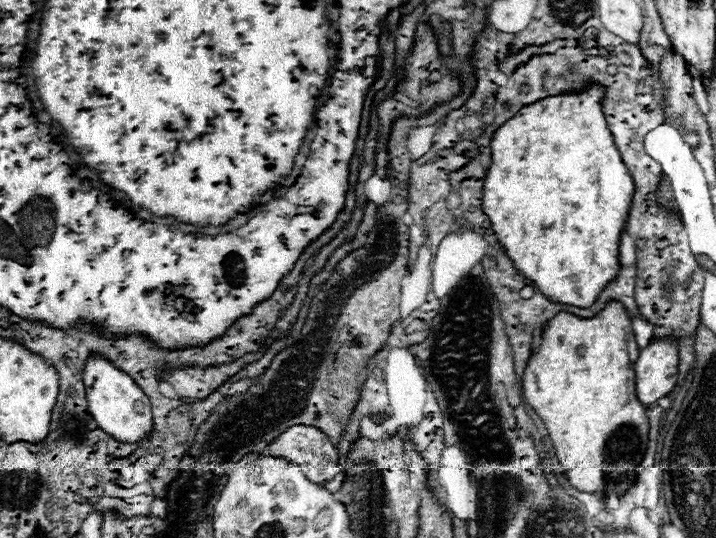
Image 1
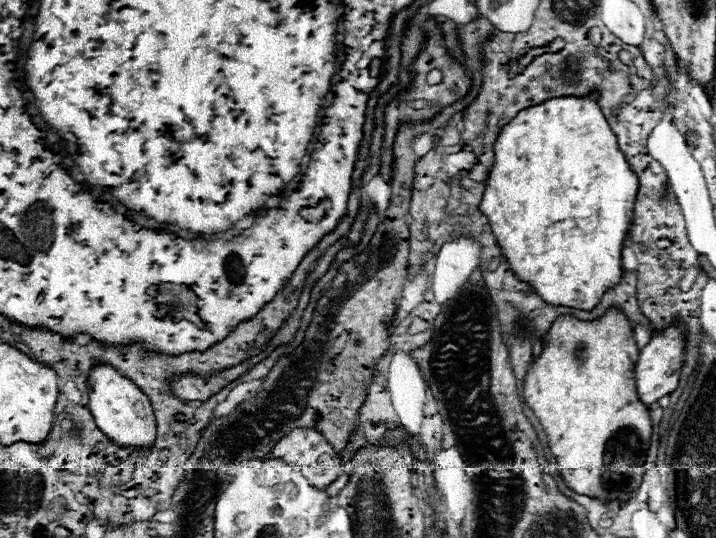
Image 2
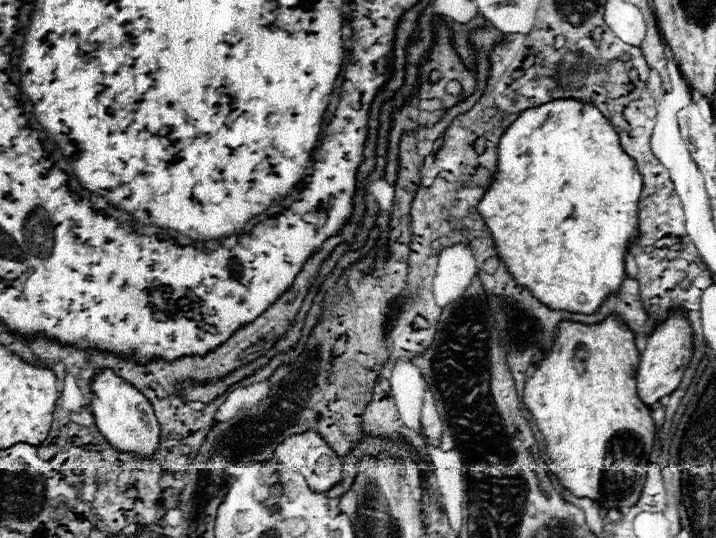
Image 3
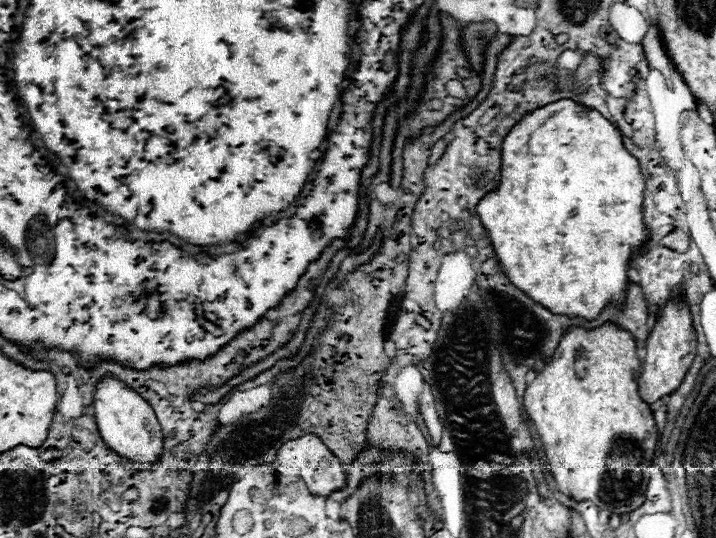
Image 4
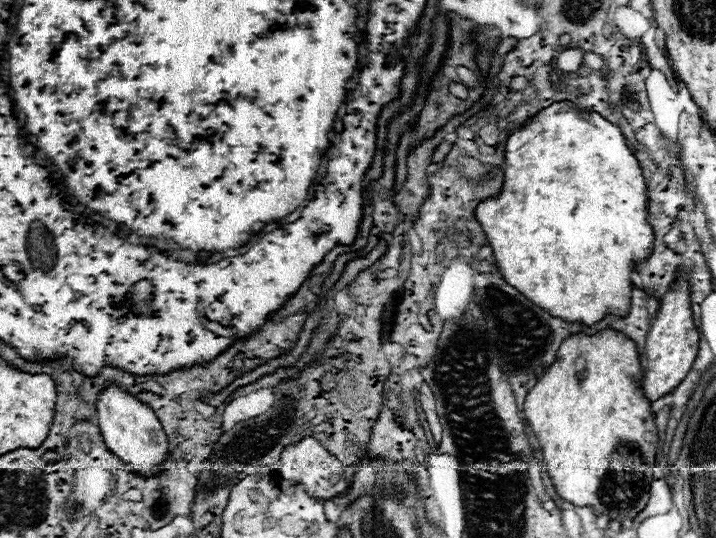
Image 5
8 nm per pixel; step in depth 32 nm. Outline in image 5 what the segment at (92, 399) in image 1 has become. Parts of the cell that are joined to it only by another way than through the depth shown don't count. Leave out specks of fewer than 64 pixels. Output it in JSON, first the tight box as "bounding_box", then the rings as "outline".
{"bounding_box":[96,384,168,474],"outline":[[[108,384],[96,400],[96,418],[106,446],[134,472],[154,474],[162,468],[168,454],[166,434],[162,432],[162,426],[152,408],[140,402],[134,394],[122,390],[118,384]]]}

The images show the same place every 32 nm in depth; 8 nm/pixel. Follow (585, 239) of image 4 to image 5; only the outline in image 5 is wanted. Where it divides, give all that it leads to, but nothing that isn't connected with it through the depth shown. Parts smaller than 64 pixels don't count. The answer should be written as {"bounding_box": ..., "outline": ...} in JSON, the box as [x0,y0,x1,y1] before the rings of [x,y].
{"bounding_box":[476,100,654,326],"outline":[[[570,100],[554,102],[548,108],[542,108],[536,116],[526,120],[518,130],[514,130],[508,136],[506,148],[504,148],[504,166],[502,168],[504,168],[504,184],[502,184],[500,194],[480,202],[476,206],[476,218],[486,232],[486,238],[490,242],[492,252],[494,252],[496,266],[498,266],[500,274],[506,278],[506,282],[512,284],[514,288],[518,288],[526,298],[534,300],[534,304],[538,304],[540,308],[546,308],[546,312],[550,312],[552,316],[560,316],[560,318],[570,320],[570,322],[584,322],[590,326],[590,324],[598,322],[606,312],[624,316],[630,308],[630,288],[632,288],[630,272],[638,260],[648,258],[648,254],[652,252],[654,234],[646,222],[646,194],[644,194],[646,182],[644,182],[644,176],[640,170],[640,162],[628,150],[618,126],[610,124],[598,112],[586,112],[586,110],[576,108]]]}

